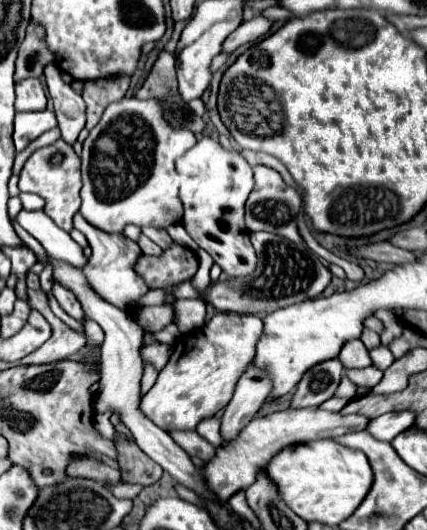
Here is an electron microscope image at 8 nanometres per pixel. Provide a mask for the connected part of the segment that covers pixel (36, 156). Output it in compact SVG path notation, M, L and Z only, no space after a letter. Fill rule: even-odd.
M58 140L52 146L40 148L36 150L24 164L22 172L20 172L20 182L18 182L20 192L34 192L38 196L42 196L46 200L44 212L66 232L72 230L72 218L80 208L80 158L74 152L74 148L70 144L66 144L64 140ZM54 154L62 154L60 164L52 164L50 158Z

